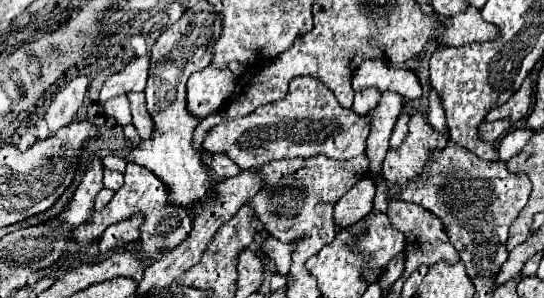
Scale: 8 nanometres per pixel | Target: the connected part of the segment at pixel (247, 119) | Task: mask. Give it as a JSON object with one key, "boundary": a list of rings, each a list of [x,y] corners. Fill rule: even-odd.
{"boundary":[[[298,76],[290,82],[290,92],[284,102],[260,106],[252,114],[216,124],[204,138],[204,152],[224,152],[240,170],[258,168],[268,160],[290,156],[324,154],[334,160],[350,160],[366,152],[370,122],[366,116],[346,110],[338,104],[332,90],[318,78]]]}

